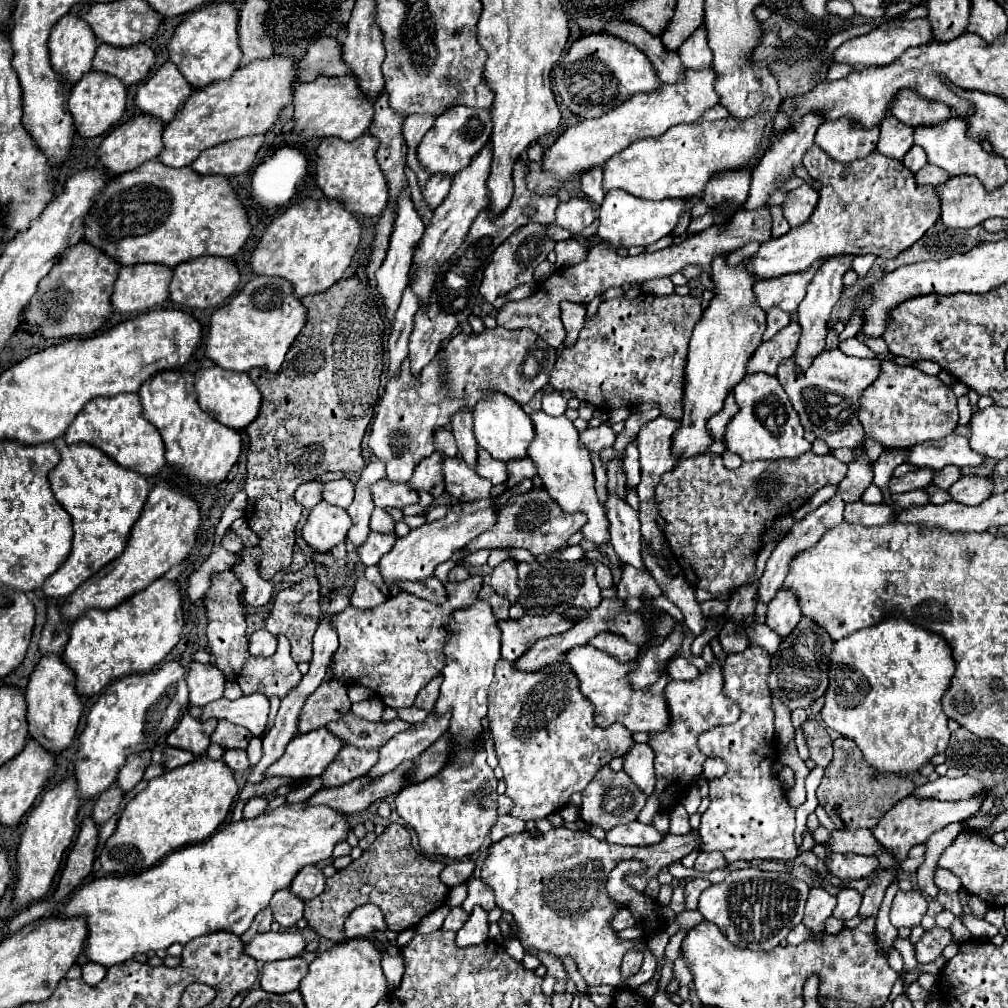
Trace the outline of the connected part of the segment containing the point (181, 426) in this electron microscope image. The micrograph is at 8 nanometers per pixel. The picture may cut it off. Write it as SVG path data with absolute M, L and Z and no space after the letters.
M162 371L138 389L144 417L160 431L166 445L166 461L198 483L222 481L242 451L240 431L234 431L200 409L194 391L194 377L188 371Z

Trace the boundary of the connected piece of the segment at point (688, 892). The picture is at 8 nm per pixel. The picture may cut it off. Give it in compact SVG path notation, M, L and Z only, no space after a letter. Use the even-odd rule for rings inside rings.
M692 879L686 887L684 887L684 895L686 895L686 909L696 909L698 907L698 897L704 889L708 889L712 883L708 879Z

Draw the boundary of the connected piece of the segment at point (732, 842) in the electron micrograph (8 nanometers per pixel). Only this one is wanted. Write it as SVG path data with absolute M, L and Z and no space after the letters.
M750 645L742 653L728 655L724 663L724 693L734 699L742 715L736 723L714 727L698 739L700 749L708 757L722 757L728 765L726 775L710 781L710 807L702 815L700 823L700 839L704 851L720 851L728 863L734 861L790 861L796 857L798 847L794 843L794 809L788 805L782 787L778 785L776 777L770 775L772 757L776 757L776 741L774 741L774 709L772 709L772 695L766 683L770 673L770 657L762 647Z

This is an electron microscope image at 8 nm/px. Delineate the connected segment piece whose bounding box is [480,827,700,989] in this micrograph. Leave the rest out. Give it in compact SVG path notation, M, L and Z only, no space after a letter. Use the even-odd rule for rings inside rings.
M556 827L538 837L518 833L494 843L482 865L480 879L494 889L496 905L512 913L516 923L512 935L522 943L526 953L540 951L560 961L572 957L590 987L612 985L618 989L638 989L654 975L656 957L644 939L620 939L610 927L614 913L622 905L606 893L606 877L622 859L640 859L647 865L646 874L629 874L627 882L637 891L644 891L649 881L658 877L664 865L680 861L692 849L700 849L700 839L694 833L688 833L686 837L668 833L658 845L622 847L598 841L588 831ZM632 949L642 951L642 967L636 975L624 979L620 963Z

